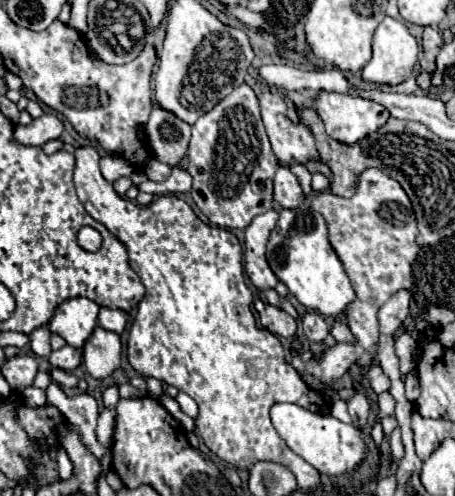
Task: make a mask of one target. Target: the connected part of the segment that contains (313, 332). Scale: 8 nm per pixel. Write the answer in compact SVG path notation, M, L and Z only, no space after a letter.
M308 312L304 318L302 318L302 326L304 326L304 334L310 342L324 342L326 336L330 334L330 328L328 324L324 322L324 318L316 312Z

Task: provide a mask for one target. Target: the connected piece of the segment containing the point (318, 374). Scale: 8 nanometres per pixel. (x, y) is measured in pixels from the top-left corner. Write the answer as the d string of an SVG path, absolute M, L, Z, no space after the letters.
M366 168L358 176L358 186L352 198L342 198L332 192L320 192L312 200L312 208L324 216L328 224L328 240L356 290L356 300L348 306L346 318L358 344L336 344L332 348L326 348L324 354L318 354L316 360L306 362L306 370L314 378L318 378L324 384L330 384L342 378L350 370L350 366L358 362L366 348L378 344L376 314L382 308L382 304L394 292L402 288L412 288L412 264L418 256L418 228L406 192L396 180L392 180L378 168Z

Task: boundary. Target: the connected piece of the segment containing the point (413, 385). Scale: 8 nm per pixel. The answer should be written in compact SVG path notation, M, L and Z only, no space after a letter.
M410 372L408 378L406 378L406 398L408 398L410 402L414 402L416 396L420 396L420 384L418 384L416 372Z

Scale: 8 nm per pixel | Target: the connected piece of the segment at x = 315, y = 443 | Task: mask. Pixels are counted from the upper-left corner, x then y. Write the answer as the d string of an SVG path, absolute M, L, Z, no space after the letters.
M274 404L270 416L276 432L288 444L288 448L294 450L298 456L302 456L308 464L312 464L320 474L326 474L330 478L348 474L356 470L366 456L366 444L362 440L362 432L352 424L336 420L330 414L318 416L296 404Z

